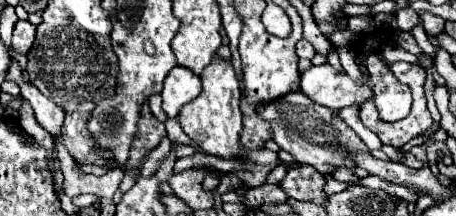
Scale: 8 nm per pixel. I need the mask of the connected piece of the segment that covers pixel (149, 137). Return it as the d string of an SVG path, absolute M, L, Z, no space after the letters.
M148 103L142 105L140 109L140 121L138 121L138 133L134 137L134 143L132 143L132 149L130 149L130 157L128 157L128 163L126 165L120 165L122 171L130 171L130 169L136 169L142 161L142 157L146 153L150 153L152 149L156 149L162 141L162 137L166 137L166 129L162 125L162 121L158 121Z

